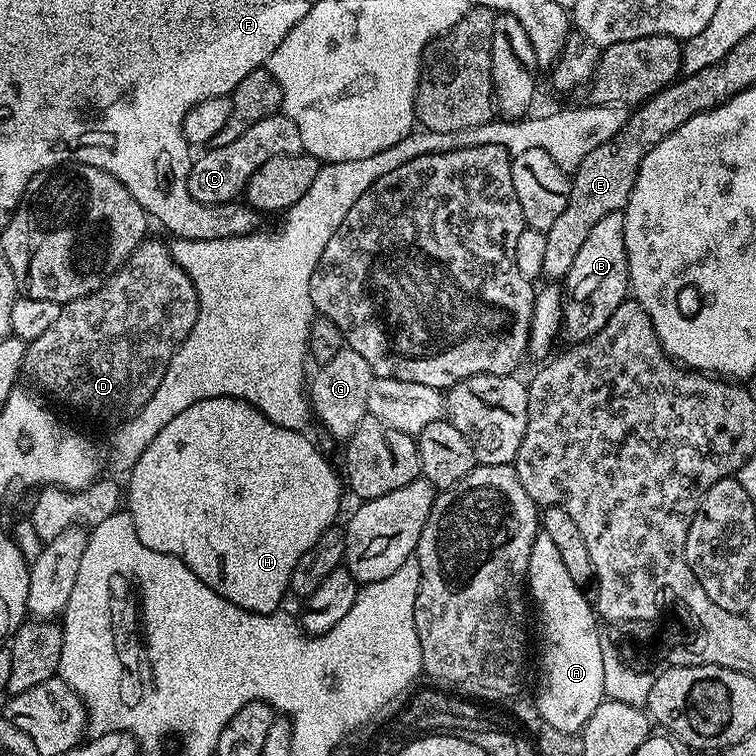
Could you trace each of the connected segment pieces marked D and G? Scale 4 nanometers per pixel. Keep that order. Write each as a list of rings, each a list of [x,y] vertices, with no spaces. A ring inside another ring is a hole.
[[[145,238],[132,251],[128,261],[116,273],[108,277],[108,281],[104,283],[102,288],[63,305],[58,319],[39,338],[27,341],[23,371],[41,388],[39,391],[45,397],[53,396],[58,403],[69,404],[72,408],[81,408],[84,412],[105,412],[110,419],[116,420],[115,422],[129,420],[131,416],[136,415],[138,410],[142,410],[142,406],[146,406],[146,402],[150,402],[150,394],[154,394],[154,390],[158,390],[158,386],[162,382],[162,374],[166,374],[166,366],[170,366],[170,358],[174,358],[178,346],[188,337],[198,318],[198,294],[194,290],[194,284],[190,282],[190,278],[182,270],[182,266],[178,266],[178,262],[171,254],[169,245],[167,243],[159,244],[158,241],[152,239]]]
[[[345,346],[338,354],[334,354],[334,358],[330,358],[330,362],[319,365],[315,370],[316,377],[310,380],[311,411],[315,419],[316,416],[320,419],[327,435],[340,442],[347,441],[358,422],[362,422],[362,418],[368,415],[368,395],[374,379],[370,366],[362,354]]]

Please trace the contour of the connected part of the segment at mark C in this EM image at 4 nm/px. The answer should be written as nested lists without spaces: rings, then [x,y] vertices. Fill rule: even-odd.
[[[277,114],[270,118],[262,118],[262,122],[254,122],[250,130],[238,134],[238,138],[224,142],[221,148],[209,147],[193,159],[188,175],[188,189],[194,198],[203,204],[230,204],[243,193],[250,182],[254,170],[262,166],[262,162],[270,162],[270,158],[279,156],[298,156],[304,152],[302,134],[298,134],[298,126],[290,122],[290,118]]]

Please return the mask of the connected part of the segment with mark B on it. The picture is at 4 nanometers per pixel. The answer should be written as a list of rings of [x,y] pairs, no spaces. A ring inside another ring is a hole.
[[[611,212],[594,222],[586,242],[582,242],[578,254],[574,254],[574,266],[564,275],[560,301],[563,339],[568,339],[569,345],[589,340],[629,296],[624,218],[620,212]]]

